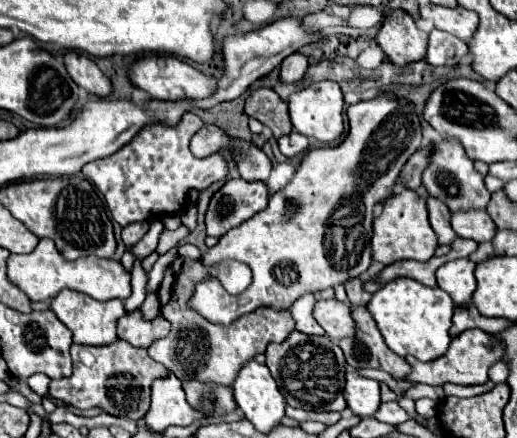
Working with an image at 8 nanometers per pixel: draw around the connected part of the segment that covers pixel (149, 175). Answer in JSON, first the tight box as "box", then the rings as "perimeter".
{"box":[81,112,227,226],"perimeter":[[[193,112],[183,114],[183,118],[175,126],[163,122],[147,124],[127,146],[81,168],[83,176],[95,182],[105,200],[109,200],[109,210],[117,224],[127,226],[131,222],[147,220],[149,216],[181,212],[187,206],[187,190],[205,190],[227,174],[227,162],[221,154],[207,158],[195,158],[191,154],[189,142],[201,126],[203,120]]]}

